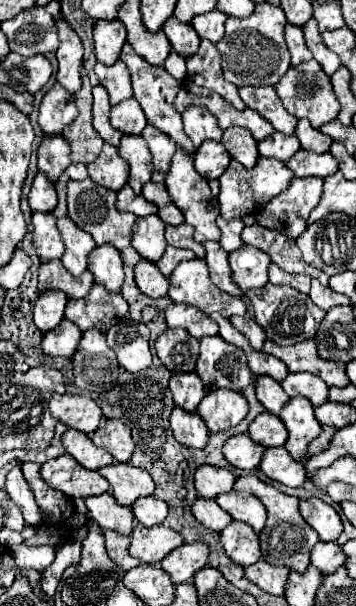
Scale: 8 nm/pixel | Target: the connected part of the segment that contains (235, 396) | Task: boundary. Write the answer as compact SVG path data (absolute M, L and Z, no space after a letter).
M215 389L209 391L197 407L197 413L203 417L211 433L227 431L239 425L249 411L249 403L243 393L235 393L231 389Z

